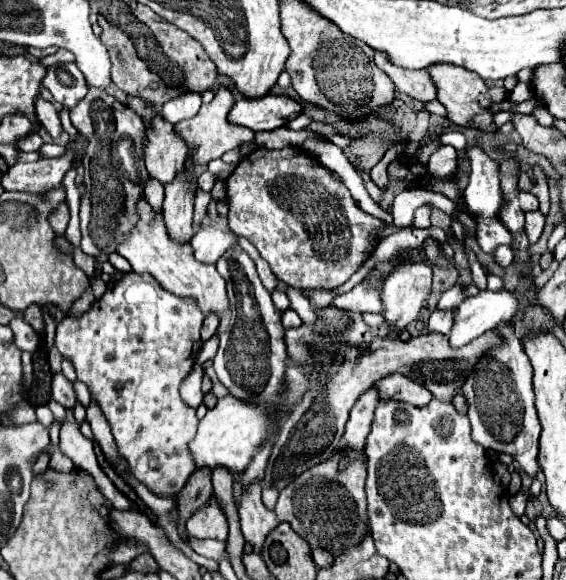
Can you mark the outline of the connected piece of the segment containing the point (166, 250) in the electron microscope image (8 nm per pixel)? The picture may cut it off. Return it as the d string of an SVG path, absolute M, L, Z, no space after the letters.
M139 198L139 202L137 202L137 218L139 220L137 220L135 228L117 246L117 252L129 260L129 264L135 272L149 272L169 292L173 292L177 296L195 298L199 302L199 308L203 310L203 314L217 312L221 316L223 310L227 308L229 300L225 294L225 280L217 272L215 264L203 264L203 262L195 260L191 242L183 242L183 244L175 242L165 228L163 212L155 212L153 206L145 198Z

